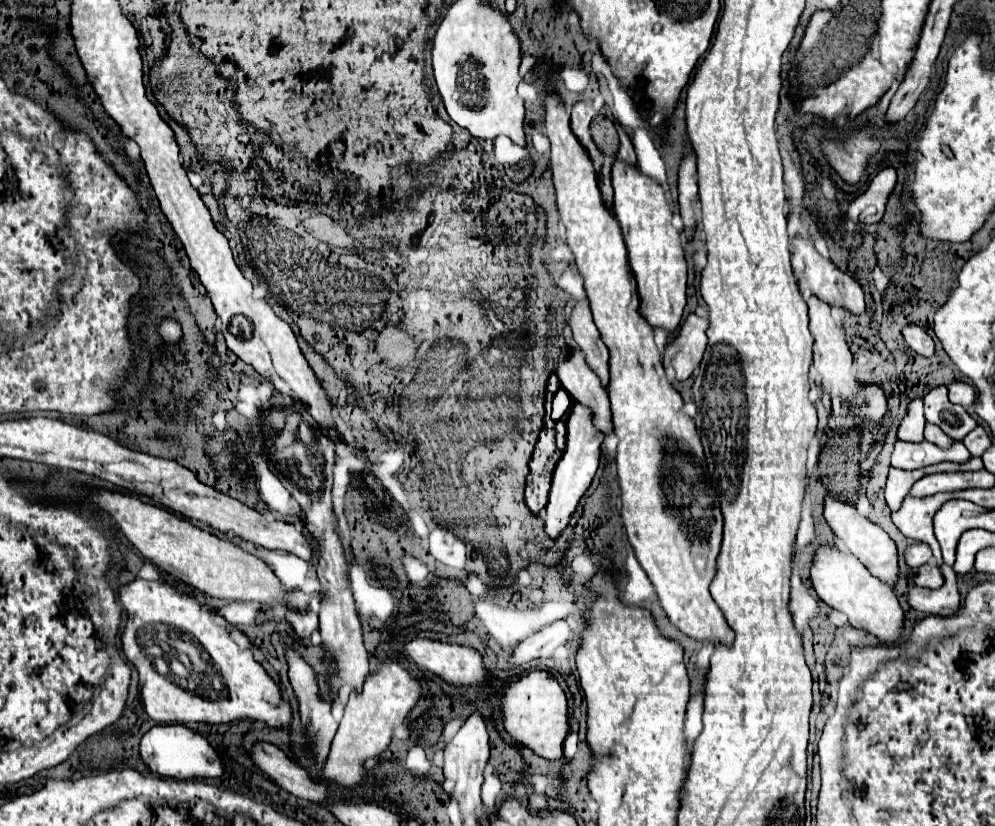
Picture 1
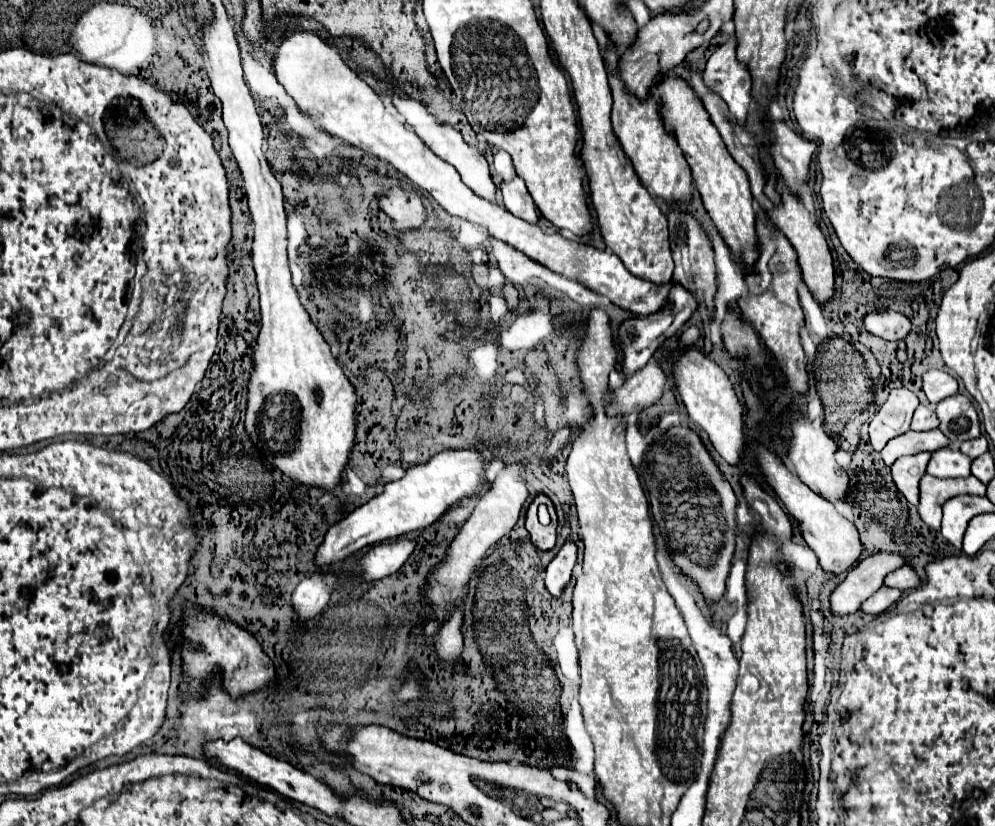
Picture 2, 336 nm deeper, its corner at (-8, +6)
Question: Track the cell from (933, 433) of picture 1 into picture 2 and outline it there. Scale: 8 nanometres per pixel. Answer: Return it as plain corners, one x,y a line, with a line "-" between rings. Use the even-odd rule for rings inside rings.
918,406
912,420
912,430
934,430
938,428
938,416
930,406

